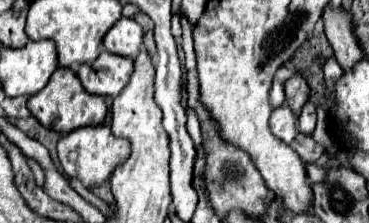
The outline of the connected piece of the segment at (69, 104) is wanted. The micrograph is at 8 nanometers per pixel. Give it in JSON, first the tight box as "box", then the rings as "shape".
{"box":[28,68,108,134],"shape":[[[58,68],[52,74],[50,82],[38,94],[28,98],[28,110],[42,126],[52,128],[60,134],[68,134],[68,132],[78,130],[82,126],[102,124],[106,118],[106,112],[108,112],[104,98],[98,98],[94,94],[86,94],[86,90],[82,90],[82,84],[72,68]]]}

